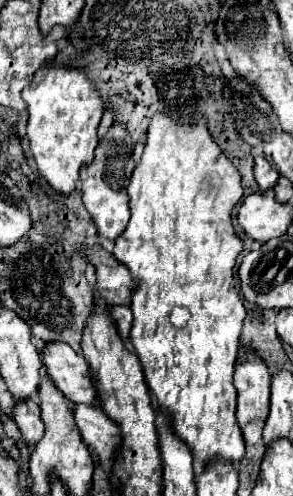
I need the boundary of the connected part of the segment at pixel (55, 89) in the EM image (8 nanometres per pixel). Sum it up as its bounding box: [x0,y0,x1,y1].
[22,64,104,196]

